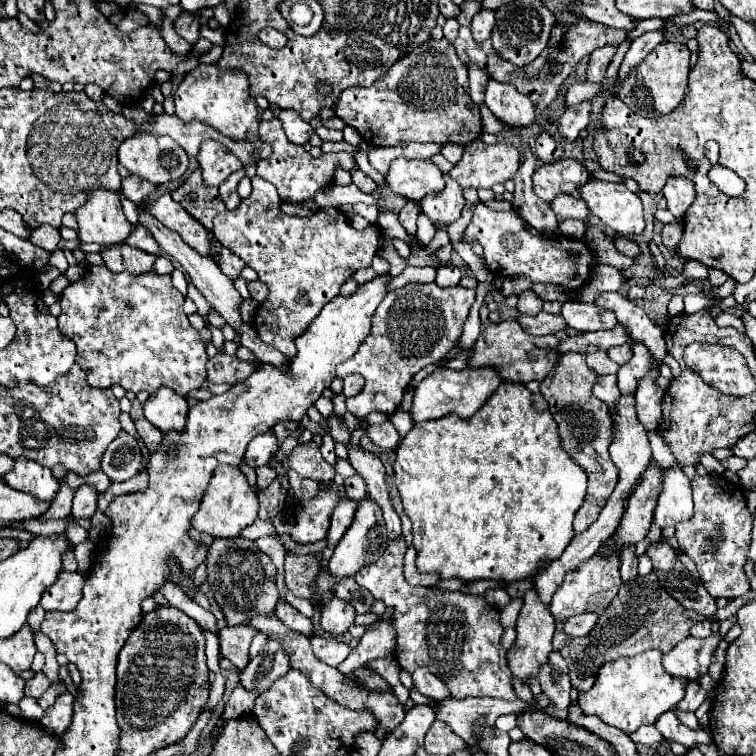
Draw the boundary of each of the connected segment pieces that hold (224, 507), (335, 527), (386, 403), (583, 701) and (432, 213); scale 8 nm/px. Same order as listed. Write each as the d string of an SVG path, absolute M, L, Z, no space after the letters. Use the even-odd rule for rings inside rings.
M219 465L213 471L213 477L209 479L199 511L193 517L193 528L197 531L205 531L213 537L237 537L247 525L251 525L257 519L257 509L259 509L257 493L249 487L241 469Z
M343 499L343 501L337 503L337 507L331 515L331 527L329 527L329 533L327 533L329 547L335 547L337 541L345 535L345 531L349 529L349 525L353 521L355 511L357 511L357 503L351 501L351 499Z
M407 283L385 295L379 303L371 333L357 349L357 353L337 365L337 375L359 373L365 379L363 389L347 399L347 411L365 417L371 411L391 415L397 411L403 399L403 391L417 371L443 359L461 339L463 323L469 315L469 307L475 301L475 289L465 287L439 287L437 283Z
M653 649L633 657L619 657L617 661L607 661L597 675L591 691L579 693L579 707L587 715L597 715L607 725L613 725L625 733L637 731L641 725L655 723L659 715L673 709L685 695L685 677L669 675L661 665L663 653Z
M445 175L445 181L447 181L447 187L441 193L431 193L423 197L423 213L437 229L443 229L449 223L457 221L465 205L463 191L459 189L459 185L455 185L455 181L451 181L451 177L447 175Z

